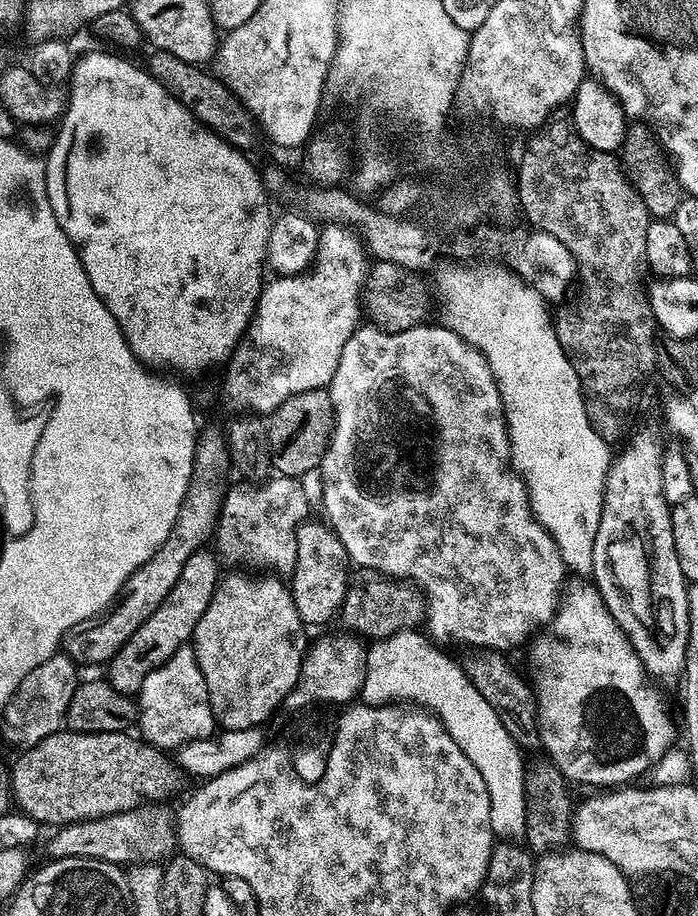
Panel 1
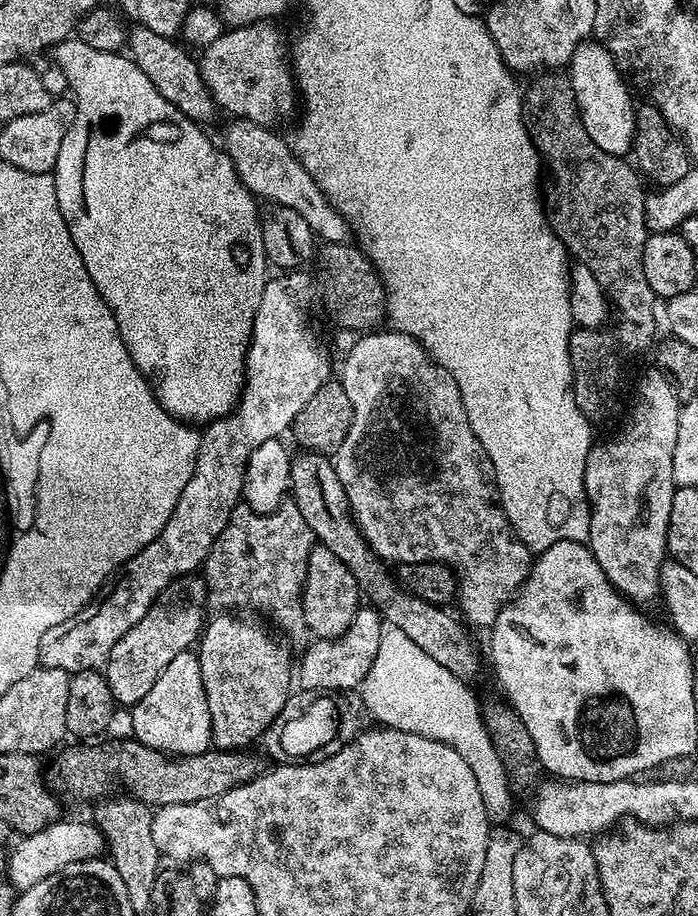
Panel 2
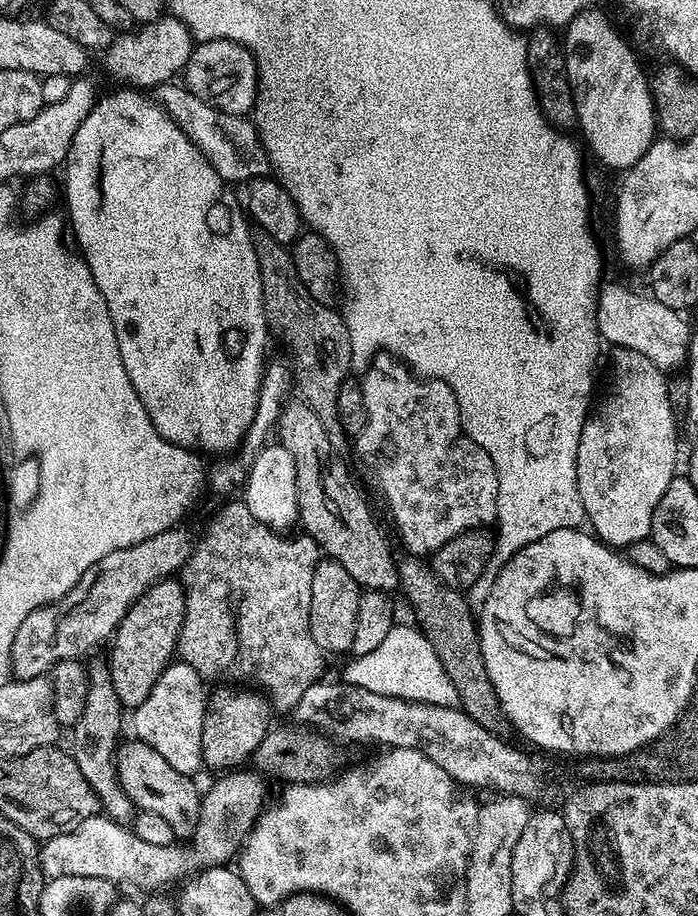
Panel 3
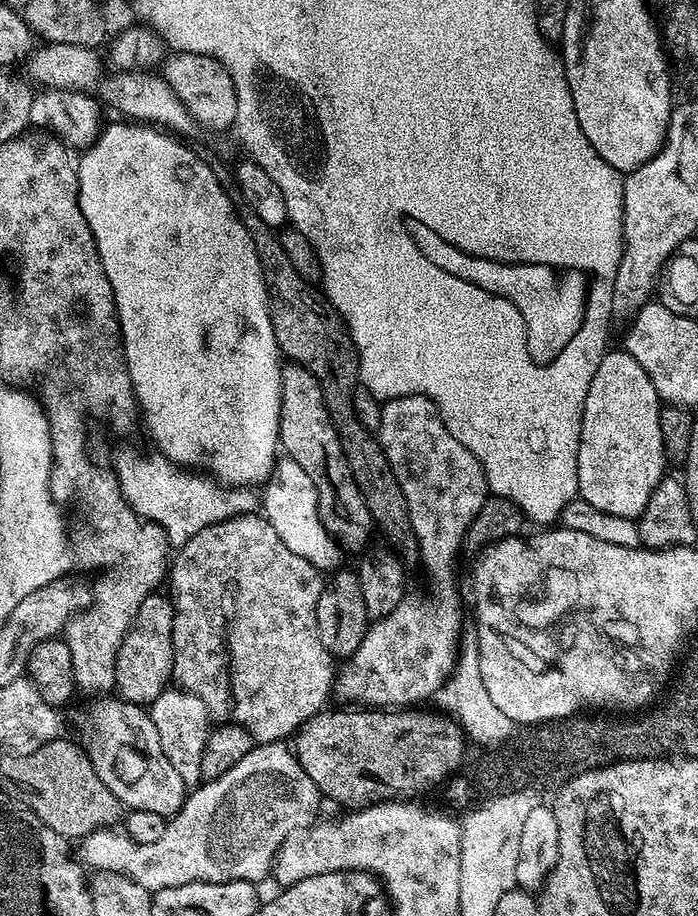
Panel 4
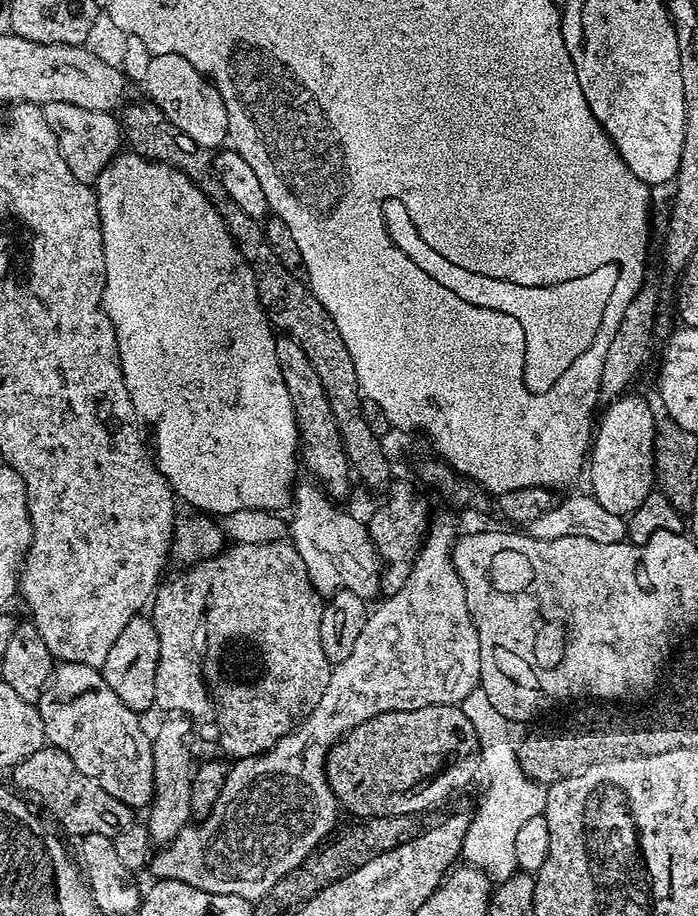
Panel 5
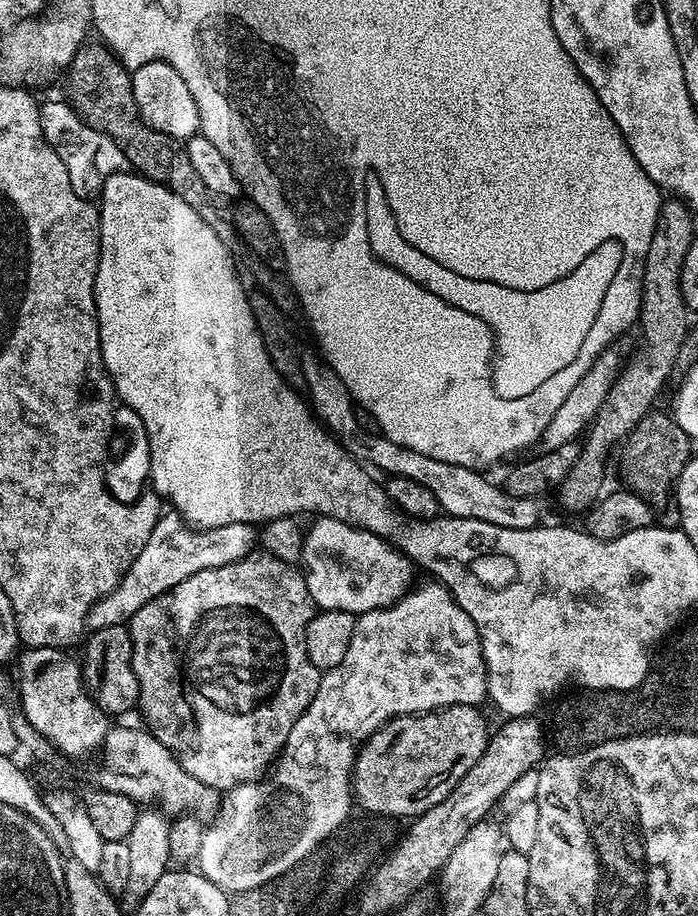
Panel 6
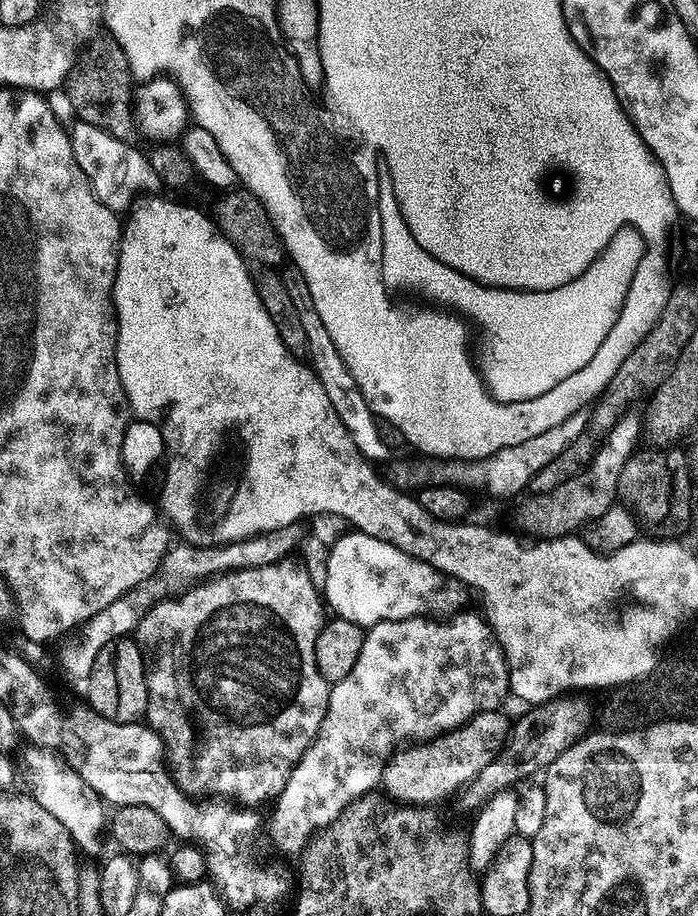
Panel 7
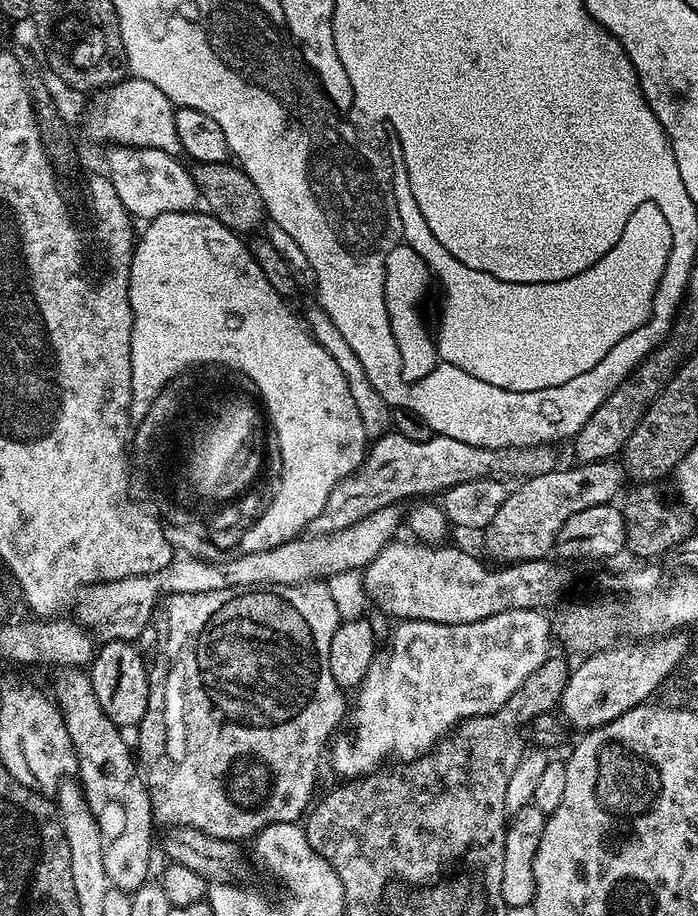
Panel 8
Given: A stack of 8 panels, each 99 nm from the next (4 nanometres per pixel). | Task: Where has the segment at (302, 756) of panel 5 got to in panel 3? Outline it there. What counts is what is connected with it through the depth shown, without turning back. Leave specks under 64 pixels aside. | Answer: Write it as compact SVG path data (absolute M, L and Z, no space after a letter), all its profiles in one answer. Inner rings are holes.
M236 770L225 780L220 780L209 792L203 793L200 801L200 817L196 823L196 831L190 837L192 848L204 866L224 866L228 859L239 853L243 843L248 839L260 813L266 806L265 779L255 771ZM101 814L86 818L82 826L66 834L43 841L40 844L40 870L48 880L67 876L106 878L120 886L133 884L136 888L145 888L145 893L152 894L197 871L196 858L184 844L187 843L150 846L150 842L142 842L129 827Z

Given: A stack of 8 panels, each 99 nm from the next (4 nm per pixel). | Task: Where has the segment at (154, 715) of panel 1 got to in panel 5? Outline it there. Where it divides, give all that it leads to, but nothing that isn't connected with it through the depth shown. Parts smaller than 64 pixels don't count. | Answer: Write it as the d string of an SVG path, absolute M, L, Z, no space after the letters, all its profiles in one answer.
M172 714L160 724L156 736L152 740L152 757L154 758L154 778L156 790L152 802L146 809L146 827L148 837L153 845L163 846L170 843L182 829L193 819L192 811L192 748L188 743L192 740L193 721L183 714Z

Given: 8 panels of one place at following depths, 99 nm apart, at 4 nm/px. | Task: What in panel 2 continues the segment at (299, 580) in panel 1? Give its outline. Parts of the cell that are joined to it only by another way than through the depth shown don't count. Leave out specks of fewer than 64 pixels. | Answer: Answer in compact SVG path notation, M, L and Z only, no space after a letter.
M319 542L313 543L310 550L310 560L306 562L306 582L302 594L302 610L306 614L308 632L318 640L333 640L338 638L354 622L354 614L362 607L362 593L354 574L346 570L346 565L333 554L326 550L326 546Z

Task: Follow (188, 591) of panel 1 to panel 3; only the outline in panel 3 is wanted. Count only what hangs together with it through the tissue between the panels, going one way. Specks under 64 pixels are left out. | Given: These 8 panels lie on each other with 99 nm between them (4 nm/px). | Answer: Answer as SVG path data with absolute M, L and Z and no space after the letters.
M161 578L148 588L142 598L136 600L122 618L116 628L116 635L110 641L112 657L107 657L106 663L112 675L114 690L125 709L135 710L142 702L146 702L146 694L154 690L154 682L158 682L165 668L173 663L185 614L183 583L176 578Z

